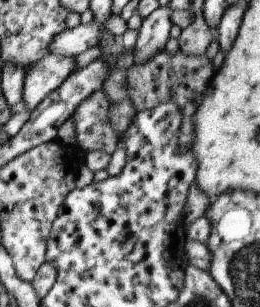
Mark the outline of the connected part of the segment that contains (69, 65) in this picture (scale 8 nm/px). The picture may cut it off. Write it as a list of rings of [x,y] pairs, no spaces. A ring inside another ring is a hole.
[[[48,53],[25,72],[23,101],[32,112],[51,92],[62,86],[76,68],[76,58]]]

